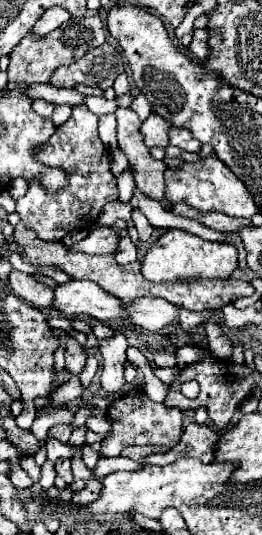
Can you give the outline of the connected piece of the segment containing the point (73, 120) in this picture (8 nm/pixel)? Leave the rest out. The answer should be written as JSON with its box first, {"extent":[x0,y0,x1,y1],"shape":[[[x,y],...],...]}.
{"extent":[16,104,118,240],"shape":[[[78,104],[72,108],[68,122],[56,128],[54,136],[38,150],[38,160],[48,166],[58,166],[70,172],[70,184],[58,194],[34,194],[28,190],[16,200],[16,212],[24,224],[42,240],[60,240],[76,228],[92,228],[106,202],[118,198],[116,178],[110,174],[110,156],[98,136],[98,116],[88,106]]]}

